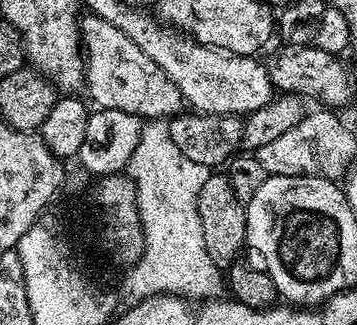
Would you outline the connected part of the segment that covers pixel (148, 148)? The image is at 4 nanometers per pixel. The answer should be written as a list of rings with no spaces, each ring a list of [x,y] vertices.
[[[152,119],[140,130],[138,147],[130,155],[126,173],[136,184],[136,202],[144,232],[142,255],[127,270],[128,278],[124,281],[131,300],[171,295],[203,303],[219,298],[225,292],[226,277],[206,251],[202,221],[198,219],[198,191],[202,191],[202,183],[210,175],[209,166],[194,163],[170,139],[167,124]]]

